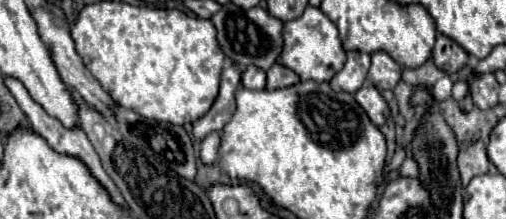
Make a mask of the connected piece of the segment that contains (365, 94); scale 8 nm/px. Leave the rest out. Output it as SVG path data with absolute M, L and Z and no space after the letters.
M365 86L355 94L355 100L359 102L359 106L367 112L369 120L375 126L383 126L387 116L389 116L389 106L383 100L383 96L379 94L379 90L375 86Z

